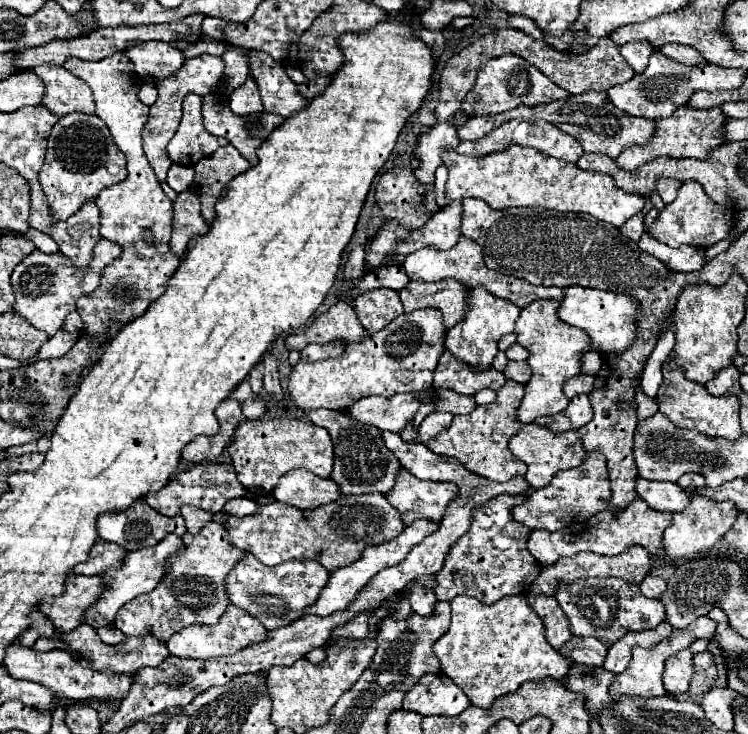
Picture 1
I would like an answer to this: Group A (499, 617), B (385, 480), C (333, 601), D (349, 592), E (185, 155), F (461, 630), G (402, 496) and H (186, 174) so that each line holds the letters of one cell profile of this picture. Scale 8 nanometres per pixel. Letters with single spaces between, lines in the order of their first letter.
A F
B
C D
E
G
H

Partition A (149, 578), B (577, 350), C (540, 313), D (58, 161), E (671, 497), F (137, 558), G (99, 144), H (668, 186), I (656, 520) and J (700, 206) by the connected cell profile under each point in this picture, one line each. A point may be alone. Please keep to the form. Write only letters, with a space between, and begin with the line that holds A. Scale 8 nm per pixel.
A F
B C
D G
E
H
I
J

